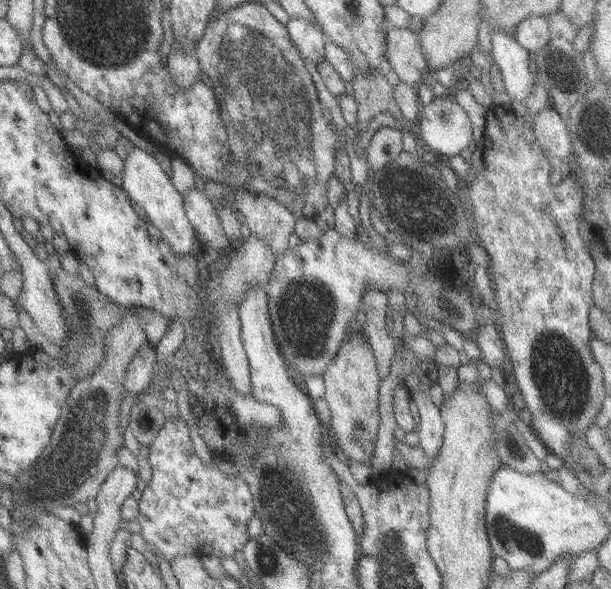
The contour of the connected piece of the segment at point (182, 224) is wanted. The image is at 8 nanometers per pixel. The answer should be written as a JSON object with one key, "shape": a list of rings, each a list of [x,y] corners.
{"shape":[[[139,147],[130,150],[123,161],[121,181],[121,189],[130,197],[130,201],[142,208],[146,218],[154,228],[160,230],[163,240],[170,245],[175,254],[189,254],[196,245],[196,233],[186,216],[182,195],[176,190],[170,176],[162,169],[154,155]]]}

